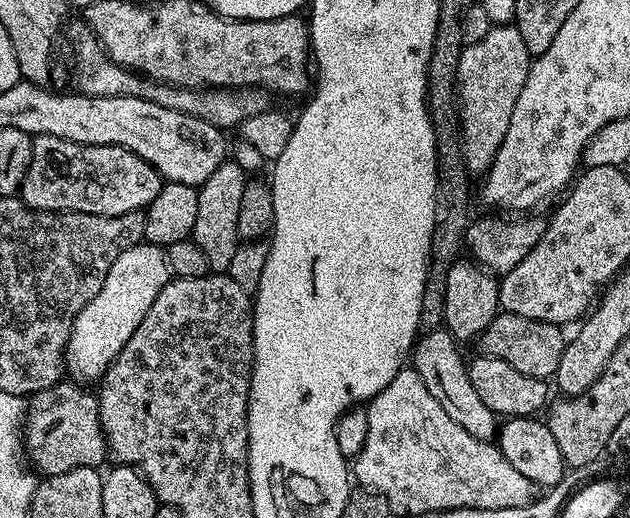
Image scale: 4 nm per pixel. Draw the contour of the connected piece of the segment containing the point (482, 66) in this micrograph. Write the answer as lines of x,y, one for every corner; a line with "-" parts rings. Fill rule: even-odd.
514,23
492,25
490,31
471,45
464,45
457,63
457,100
463,135
463,158
467,172
482,175
487,172
505,131
509,131
509,118
517,107
517,95
525,87
533,58
521,39
521,31

